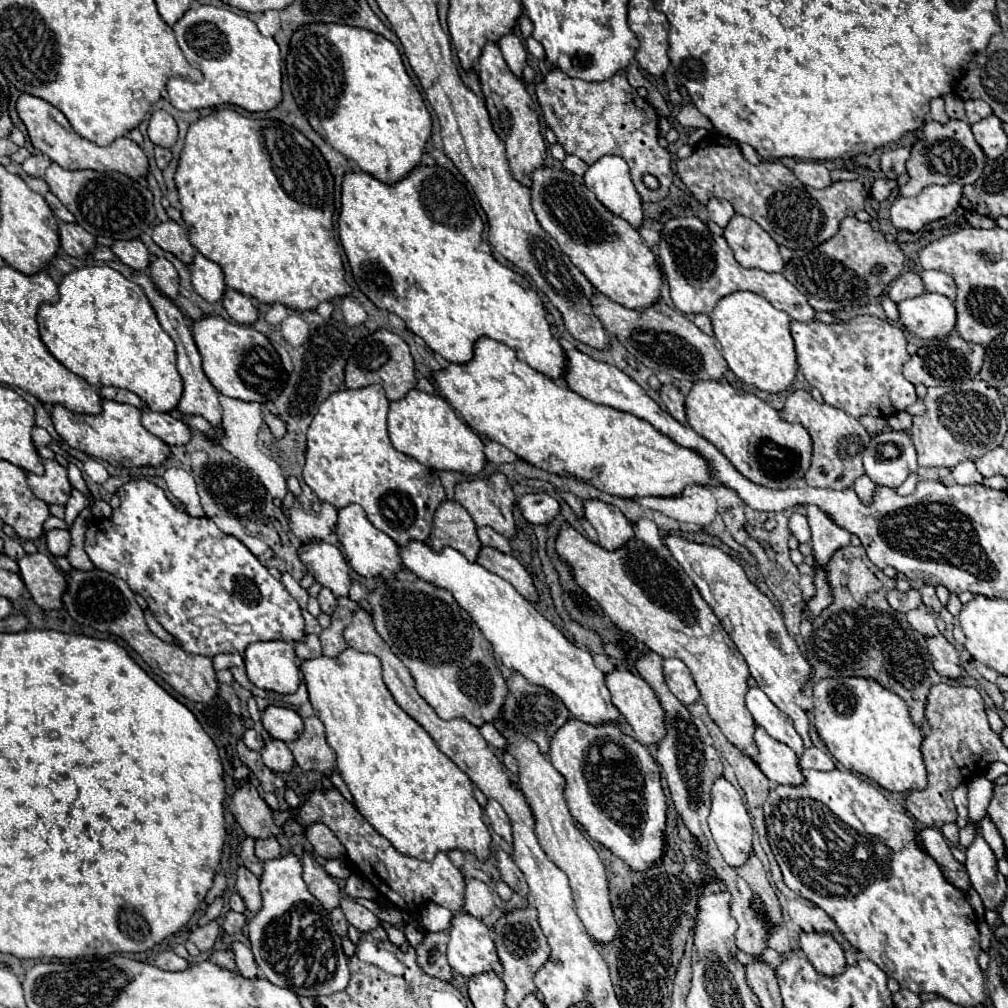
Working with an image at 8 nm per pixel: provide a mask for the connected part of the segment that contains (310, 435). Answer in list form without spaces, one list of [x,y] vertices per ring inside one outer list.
[[[379,384],[329,394],[321,402],[307,430],[307,462],[303,466],[303,478],[307,486],[319,496],[319,500],[333,504],[335,508],[343,508],[353,502],[363,506],[369,522],[377,530],[393,538],[399,546],[403,546],[405,542],[409,542],[409,538],[417,540],[429,538],[433,514],[437,506],[445,500],[445,492],[435,470],[431,472],[431,468],[423,466],[415,458],[397,452],[391,446],[387,436],[387,412],[389,400],[385,398],[385,390]]]

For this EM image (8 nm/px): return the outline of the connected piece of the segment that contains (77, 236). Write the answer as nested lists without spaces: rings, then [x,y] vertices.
[[[59,222],[59,240],[61,240],[61,250],[75,258],[87,258],[89,250],[93,250],[95,246],[95,236],[83,230],[75,222],[73,224]]]

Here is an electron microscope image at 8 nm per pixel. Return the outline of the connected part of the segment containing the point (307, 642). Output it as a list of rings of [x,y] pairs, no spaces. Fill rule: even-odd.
[[[305,634],[303,640],[295,642],[295,652],[297,652],[297,658],[299,658],[299,660],[317,658],[317,654],[321,654],[319,638],[317,638],[315,634]]]

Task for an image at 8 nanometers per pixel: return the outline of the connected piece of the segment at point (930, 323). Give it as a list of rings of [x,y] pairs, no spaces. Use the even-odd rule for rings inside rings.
[[[921,294],[899,304],[899,318],[917,338],[945,338],[955,328],[955,306],[947,296]]]

